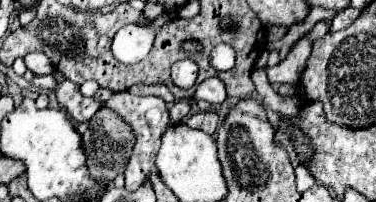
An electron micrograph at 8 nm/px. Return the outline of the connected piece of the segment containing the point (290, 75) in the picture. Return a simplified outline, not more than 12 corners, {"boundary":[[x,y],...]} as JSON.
{"boundary":[[319,21],[289,55],[267,69],[271,83],[297,83],[315,40],[329,21]]}

